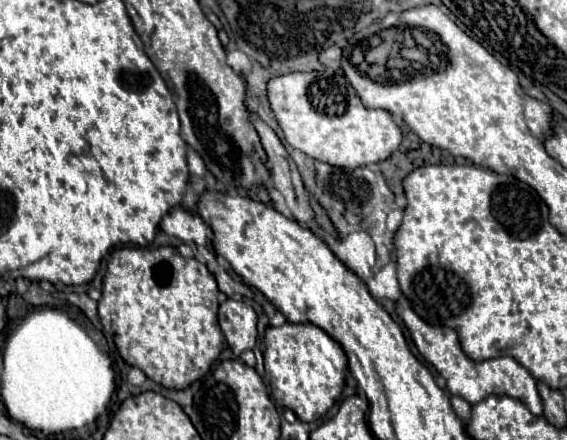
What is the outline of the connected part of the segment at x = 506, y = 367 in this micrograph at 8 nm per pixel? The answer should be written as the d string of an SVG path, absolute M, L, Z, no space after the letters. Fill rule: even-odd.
M403 294L395 302L395 310L397 310L397 316L403 320L403 324L407 326L411 340L417 346L419 354L447 380L447 388L451 394L465 398L469 404L477 404L491 394L505 394L505 396L521 400L535 416L541 416L543 406L541 406L541 398L537 394L535 378L513 358L499 356L499 358L475 362L475 360L467 358L467 354L461 350L455 330L445 328L445 326L431 326L429 322L423 322L423 318L419 318L415 314L415 310L411 310L411 304L407 302L407 298L403 298Z

